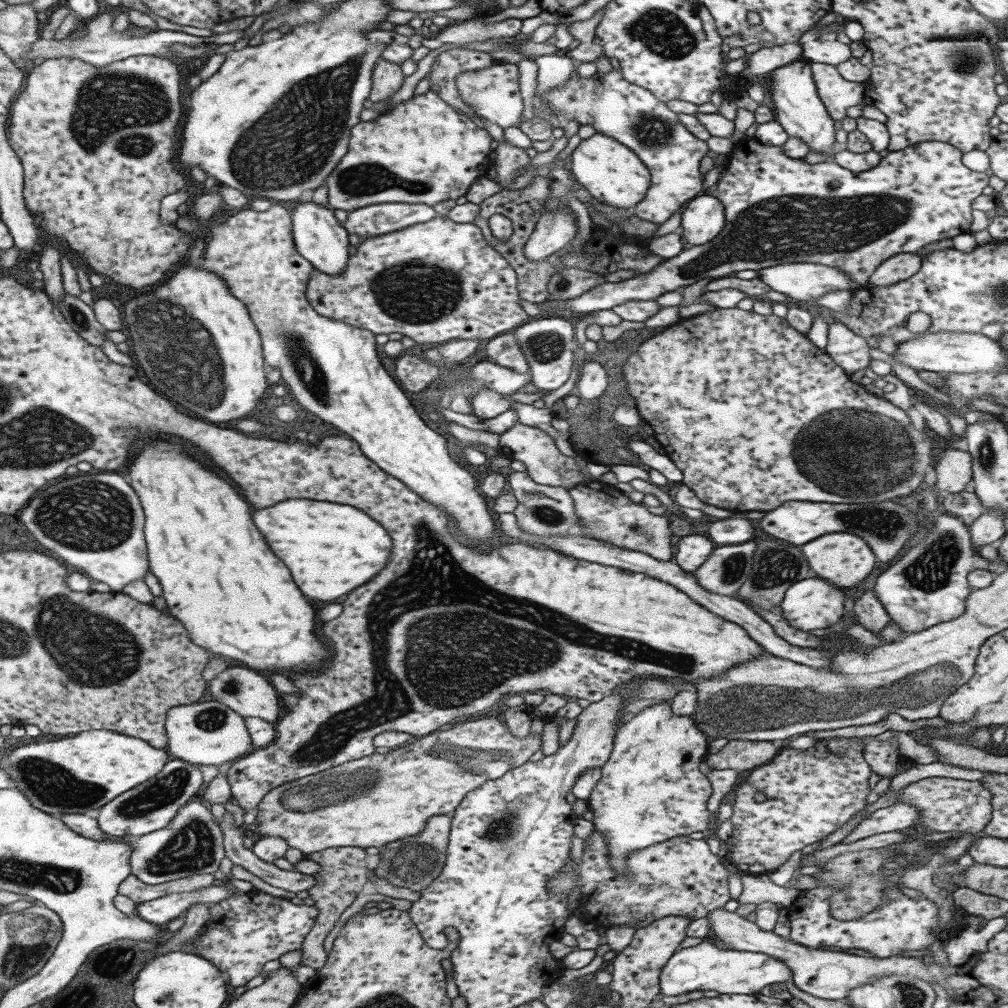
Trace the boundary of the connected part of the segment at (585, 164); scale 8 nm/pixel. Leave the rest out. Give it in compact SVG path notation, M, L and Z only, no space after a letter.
M594 133L581 139L571 153L570 171L574 179L593 198L618 209L627 209L639 204L649 188L650 174L639 157L610 136Z

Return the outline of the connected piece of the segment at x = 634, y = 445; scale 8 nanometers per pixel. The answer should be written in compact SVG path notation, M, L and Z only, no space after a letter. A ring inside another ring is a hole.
M631 441L625 448L638 458L641 464L649 469L660 472L669 482L681 482L682 472L679 471L665 454L657 453L651 445L644 441Z

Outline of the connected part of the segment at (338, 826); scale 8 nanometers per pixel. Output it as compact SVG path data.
M487 717L465 724L454 723L417 737L414 742L389 750L386 754L373 752L331 767L321 774L309 775L272 788L257 804L255 834L278 836L288 843L288 848L297 848L305 854L335 846L364 849L375 846L380 849L394 840L418 833L430 816L451 814L464 794L483 784L484 780L503 776L504 772L526 763L540 746L540 736L531 732L523 738L515 738L507 731L500 717Z

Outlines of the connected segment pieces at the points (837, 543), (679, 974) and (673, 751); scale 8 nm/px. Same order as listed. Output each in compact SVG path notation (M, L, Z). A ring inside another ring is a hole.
M833 532L833 534L818 536L807 544L802 544L801 552L809 568L815 573L815 577L825 579L825 582L846 592L853 590L855 585L871 572L876 560L871 549L860 536L847 534L847 532Z
M708 939L697 946L673 952L660 971L658 987L660 996L676 996L693 991L715 991L719 995L751 995L759 993L767 984L782 984L792 978L785 963L775 957L761 952L723 950Z
M670 700L659 701L635 713L635 716L625 721L615 732L612 751L606 763L599 768L599 780L591 789L586 802L593 815L593 827L606 840L604 843L608 848L612 869L624 877L630 877L624 862L628 852L669 840L674 836L703 832L708 826L709 811L706 802L712 788L706 775L699 771L699 762L708 752L709 741L707 736L699 732L694 722L690 715L674 715L670 709Z

